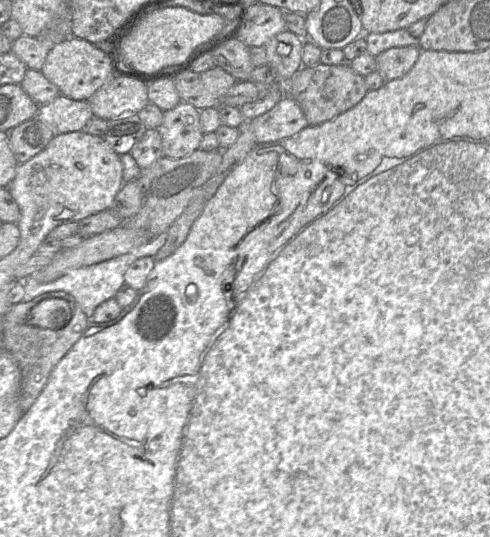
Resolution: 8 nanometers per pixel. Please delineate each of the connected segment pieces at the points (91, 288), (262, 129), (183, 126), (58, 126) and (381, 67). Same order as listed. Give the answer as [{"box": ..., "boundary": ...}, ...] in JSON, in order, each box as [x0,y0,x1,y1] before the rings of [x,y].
[{"box":[23,232,167,318],"boundary":[[[162,232],[149,243],[133,249],[132,251],[114,257],[112,259],[99,262],[90,266],[71,269],[61,277],[48,283],[38,283],[36,280],[28,276],[24,281],[25,294],[23,302],[29,302],[35,297],[54,291],[64,291],[71,295],[87,318],[92,317],[95,309],[101,303],[115,297],[117,291],[125,284],[124,274],[128,267],[141,257],[154,257],[167,240],[167,233]]]},{"box":[247,97,308,145],"boundary":[[[283,97],[271,110],[247,121],[257,145],[291,138],[308,126],[301,107],[290,97]]]},{"box":[157,101,204,159],"boundary":[[[182,101],[164,111],[162,124],[157,129],[162,138],[164,156],[172,159],[185,157],[199,149],[204,135],[199,109]]]},{"box":[36,95,95,134],"boundary":[[[59,95],[47,104],[39,105],[36,118],[48,125],[55,134],[81,131],[87,121],[95,117],[90,104],[86,100],[74,100],[64,95]]]},{"box":[375,46,421,81],"boundary":[[[418,46],[394,47],[375,57],[377,70],[385,81],[404,76],[414,66],[421,49]]]}]

